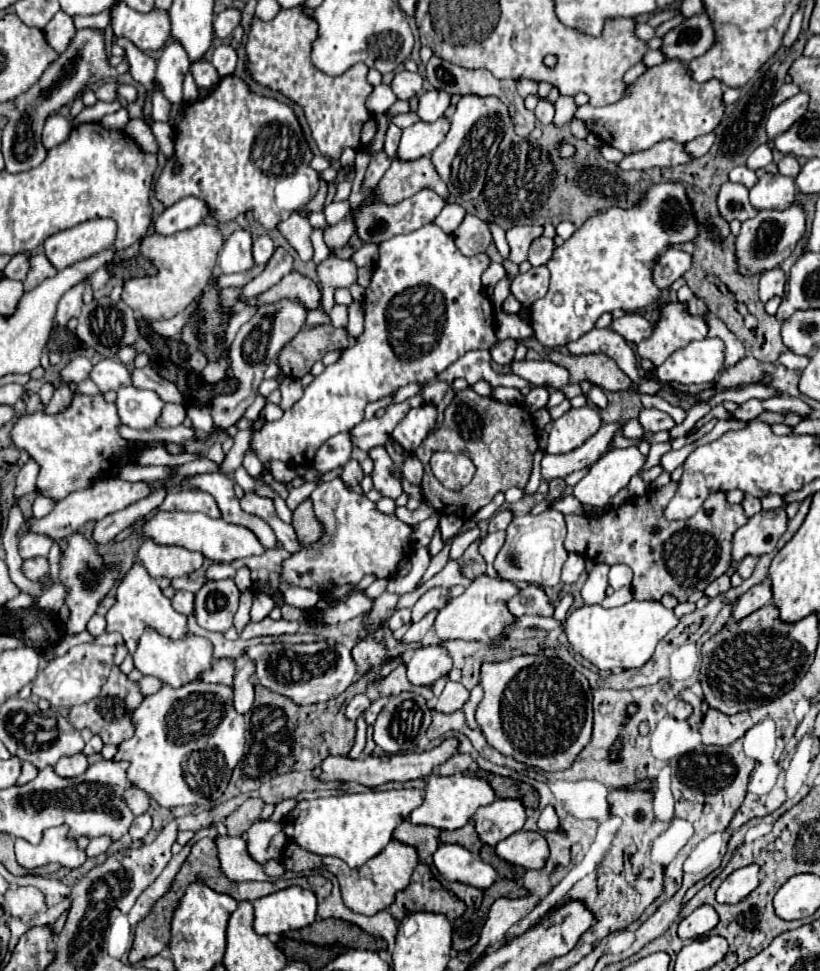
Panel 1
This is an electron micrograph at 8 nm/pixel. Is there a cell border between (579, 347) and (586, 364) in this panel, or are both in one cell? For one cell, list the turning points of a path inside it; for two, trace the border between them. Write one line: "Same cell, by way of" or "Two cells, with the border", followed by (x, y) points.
Two cells, with the border (570, 354), (579, 356), (604, 353), (611, 357), (611, 359), (614, 359), (619, 369), (634, 382)

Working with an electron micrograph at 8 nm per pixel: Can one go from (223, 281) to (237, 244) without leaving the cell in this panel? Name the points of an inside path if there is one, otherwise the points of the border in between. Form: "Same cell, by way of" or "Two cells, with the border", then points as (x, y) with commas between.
Two cells, with the border (220, 272), (226, 274), (242, 273), (248, 271), (249, 269), (252, 269), (256, 264)

